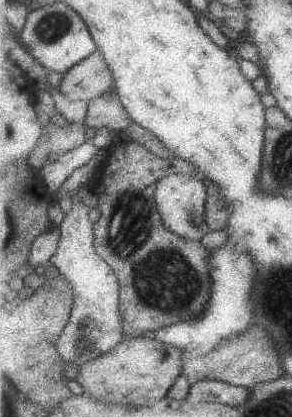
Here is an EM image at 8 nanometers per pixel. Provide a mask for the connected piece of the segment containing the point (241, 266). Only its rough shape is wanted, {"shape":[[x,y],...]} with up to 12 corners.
{"shape":[[211,250],[213,294],[201,318],[154,330],[165,344],[211,354],[253,324],[253,266]]}

